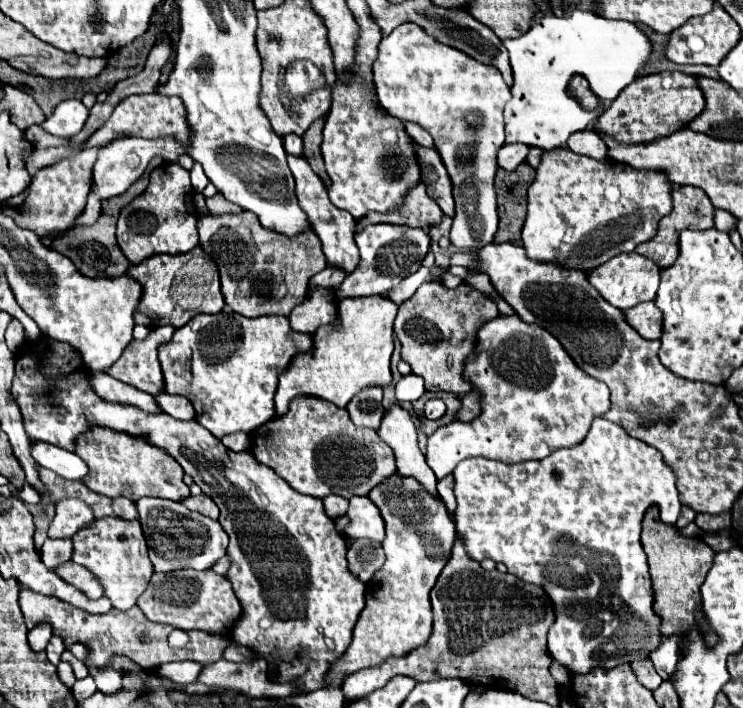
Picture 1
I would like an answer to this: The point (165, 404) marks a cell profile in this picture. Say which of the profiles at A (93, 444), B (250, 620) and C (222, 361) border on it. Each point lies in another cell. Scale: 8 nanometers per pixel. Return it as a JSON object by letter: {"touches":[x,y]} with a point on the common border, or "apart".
{"A":"apart","B":{"touches":[177,418]},"C":{"touches":[187,398]}}

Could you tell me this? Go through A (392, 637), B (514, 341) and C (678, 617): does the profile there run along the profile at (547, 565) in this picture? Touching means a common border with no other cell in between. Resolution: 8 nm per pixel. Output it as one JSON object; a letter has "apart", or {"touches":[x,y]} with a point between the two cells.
{"A":{"touches":[455,527]},"B":{"touches":[528,460]},"C":{"touches":[648,567]}}

